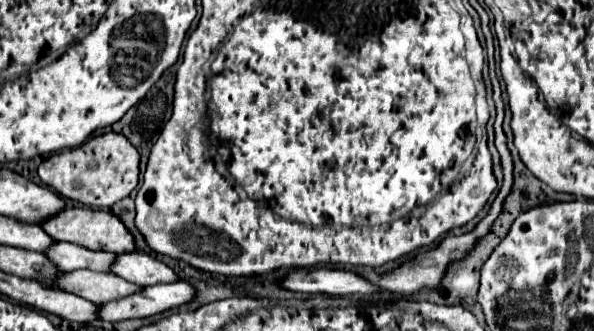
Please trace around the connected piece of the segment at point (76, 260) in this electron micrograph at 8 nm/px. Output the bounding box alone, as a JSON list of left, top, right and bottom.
[44,241,116,271]

